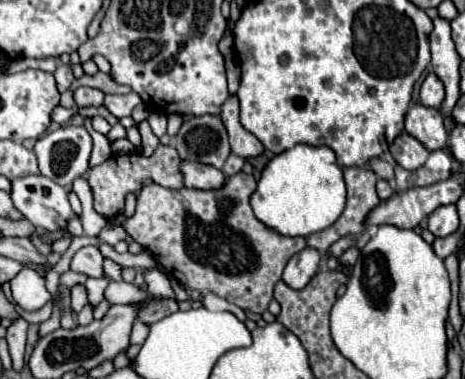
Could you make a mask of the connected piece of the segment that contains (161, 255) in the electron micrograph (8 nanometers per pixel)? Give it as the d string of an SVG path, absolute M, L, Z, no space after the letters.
M242 172L230 176L220 190L208 192L188 188L168 190L150 184L140 192L136 212L124 222L124 228L154 256L168 278L176 278L190 290L214 292L242 310L262 314L268 310L286 262L306 248L306 238L280 238L276 230L268 230L252 214L250 196L254 192L256 178Z

